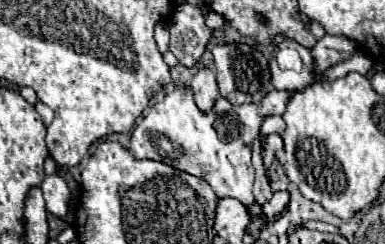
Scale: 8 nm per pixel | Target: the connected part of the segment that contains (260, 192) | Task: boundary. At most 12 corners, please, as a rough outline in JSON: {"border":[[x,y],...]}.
{"border":[[260,144],[252,145],[253,195],[263,205],[273,192],[266,177]]}

